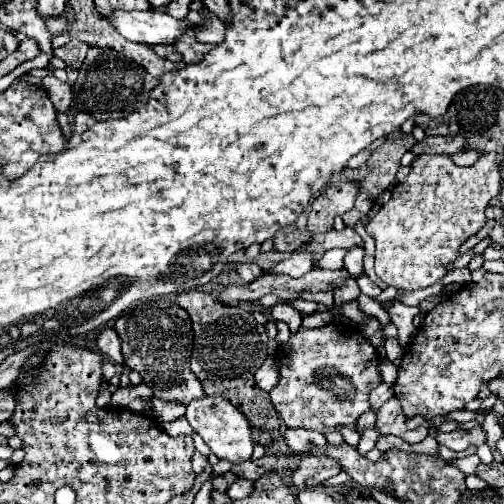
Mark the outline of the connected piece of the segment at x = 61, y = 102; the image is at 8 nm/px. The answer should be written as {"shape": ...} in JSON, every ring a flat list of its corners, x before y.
{"shape":[[46,76,42,80,42,86,46,88,48,98,52,100,52,104,54,104,54,108,58,112,66,112,70,108,70,102,72,102,72,88,70,88,70,84,60,82,54,76]]}

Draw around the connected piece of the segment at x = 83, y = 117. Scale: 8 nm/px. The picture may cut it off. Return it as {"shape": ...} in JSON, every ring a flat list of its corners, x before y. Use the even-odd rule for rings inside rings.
{"shape":[[80,112,80,114,76,114,76,118,74,118,74,132,82,134,82,132,84,132,84,130,88,130,94,122,96,122,96,120,93,116]]}

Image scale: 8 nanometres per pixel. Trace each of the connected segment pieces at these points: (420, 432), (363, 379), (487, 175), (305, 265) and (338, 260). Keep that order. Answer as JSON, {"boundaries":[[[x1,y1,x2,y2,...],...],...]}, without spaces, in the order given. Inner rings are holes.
{"boundaries":[[[390,398,380,410,378,410,378,420,376,420,376,430,386,436,386,434,394,434,398,438,402,438,408,444,416,444,422,442,428,436,428,428,416,428,416,430,408,430,406,428,406,418,402,412,402,406,398,404,398,398]],[[328,324,322,328,300,328,298,334,292,334,290,340,280,346,278,362,280,362,280,384,270,392,270,400,278,410,282,422,290,428,310,428,318,432,332,432,340,426,356,428,356,420,362,412,370,408,368,396,372,388,376,388,382,378,378,364,378,352,370,346,368,338,362,332,354,332,342,328,338,324]],[[494,152,468,168,456,166,448,156,418,156,406,182,394,186,390,202,366,224,366,232,376,240,378,278,406,290,434,284,446,274,446,264,456,260,458,246,484,226,484,208,498,194,500,166]],[[292,254,264,274,288,274,292,278,298,278,298,276,304,276,306,272,310,272,310,268,312,268,312,256,310,254]],[[332,248,318,260,318,266,326,270,342,270,344,268,342,258,344,258,344,248]]]}

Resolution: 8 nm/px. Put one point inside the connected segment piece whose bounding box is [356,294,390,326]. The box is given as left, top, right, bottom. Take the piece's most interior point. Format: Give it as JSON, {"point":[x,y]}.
{"point":[365,303]}

